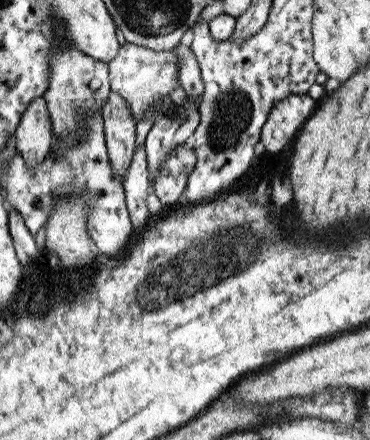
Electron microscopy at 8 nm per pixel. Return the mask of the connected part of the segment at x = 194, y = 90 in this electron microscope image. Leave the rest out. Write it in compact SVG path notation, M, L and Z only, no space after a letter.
M192 29L183 35L179 44L174 48L179 60L178 78L179 84L185 90L187 96L201 100L205 86L201 77L198 61L192 51L192 39L194 32Z

